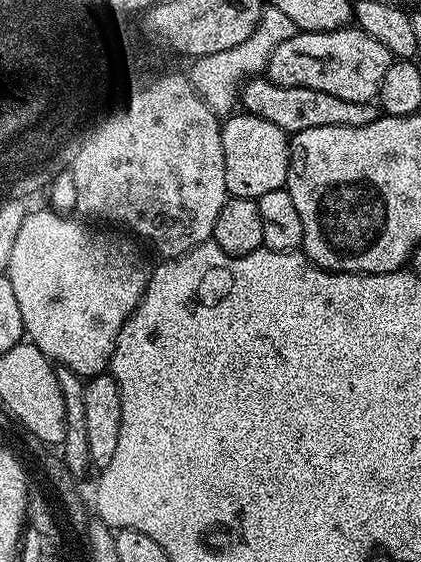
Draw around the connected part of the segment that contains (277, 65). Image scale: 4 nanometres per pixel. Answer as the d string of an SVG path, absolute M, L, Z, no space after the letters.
M304 30L274 48L268 56L265 74L278 86L313 88L317 92L329 92L329 96L341 96L341 100L369 102L378 95L381 80L385 80L385 72L392 61L385 44L377 44L364 30Z

